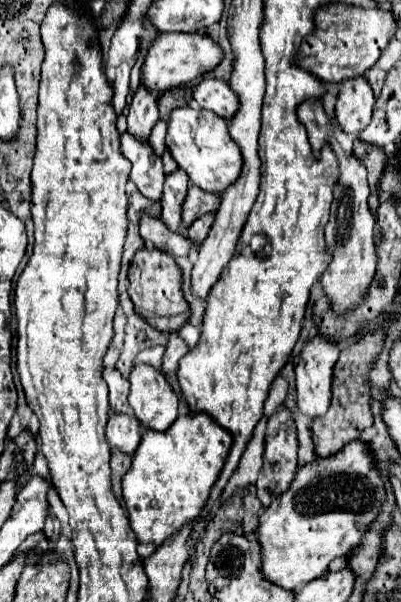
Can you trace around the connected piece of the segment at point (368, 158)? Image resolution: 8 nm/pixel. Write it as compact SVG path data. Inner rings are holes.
M359 137L355 139L355 145L353 145L353 153L365 163L367 171L369 171L369 189L371 189L371 195L369 195L369 209L373 213L377 213L377 207L379 207L379 199L377 199L377 181L379 181L379 175L383 173L385 169L385 153L381 147L375 147L371 143L365 143L361 141Z

